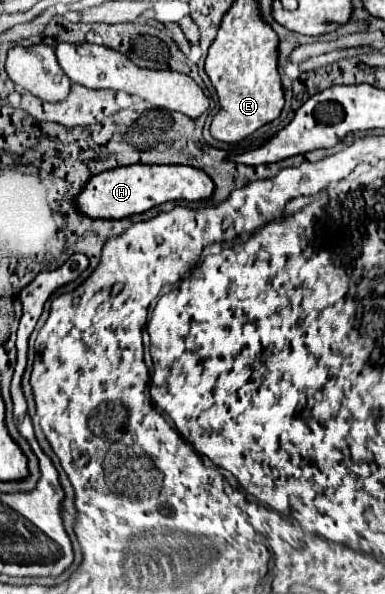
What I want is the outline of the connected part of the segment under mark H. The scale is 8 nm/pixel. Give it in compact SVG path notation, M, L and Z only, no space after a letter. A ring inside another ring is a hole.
M127 165L103 171L85 185L77 197L77 207L83 215L95 219L123 219L135 213L143 213L165 201L201 201L211 199L215 183L211 177L189 165Z

